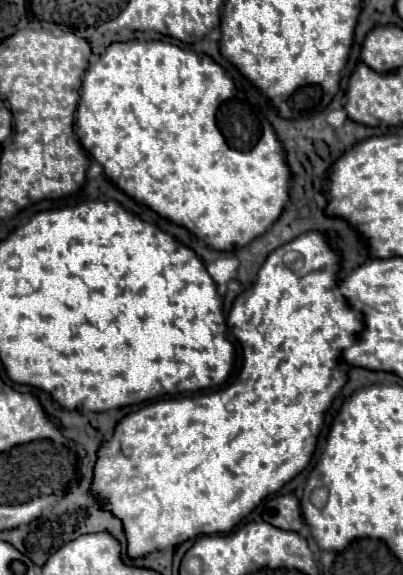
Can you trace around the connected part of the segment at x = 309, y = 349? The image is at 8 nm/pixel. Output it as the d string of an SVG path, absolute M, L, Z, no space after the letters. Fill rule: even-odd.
M311 231L311 233L303 233L297 239L293 239L291 243L275 249L267 261L263 263L263 267L257 273L257 281L253 283L251 289L243 291L235 301L233 307L229 311L227 317L227 327L231 329L231 333L235 335L235 339L241 343L243 349L243 367L239 377L223 389L217 391L209 391L209 393L199 393L193 397L177 397L177 399L161 399L161 401L153 401L145 407L141 407L139 411L133 411L129 415L125 415L113 431L113 437L109 441L105 441L99 451L97 451L97 461L93 467L93 487L89 491L93 491L93 495L97 495L97 499L101 499L101 503L105 503L105 507L109 507L109 513L117 519L121 519L123 523L123 531L127 537L127 555L131 559L141 559L153 551L163 551L167 547L175 547L177 543L185 543L187 539L195 539L199 535L217 535L217 533L229 533L241 519L245 519L267 495L279 491L287 481L291 481L297 473L301 473L305 469L305 465L309 463L313 451L315 451L315 443L317 443L317 435L323 427L323 417L325 411L329 409L333 397L337 395L337 391L345 385L347 381L347 373L345 373L345 365L339 361L339 355L343 349L351 347L357 341L357 333L363 329L363 321L361 317L347 305L347 301L337 293L337 285L335 285L335 275L339 271L339 253L331 251L327 245L327 239L323 233ZM287 251L297 251L303 255L303 267L299 271L291 271L285 267L283 263L283 255Z

